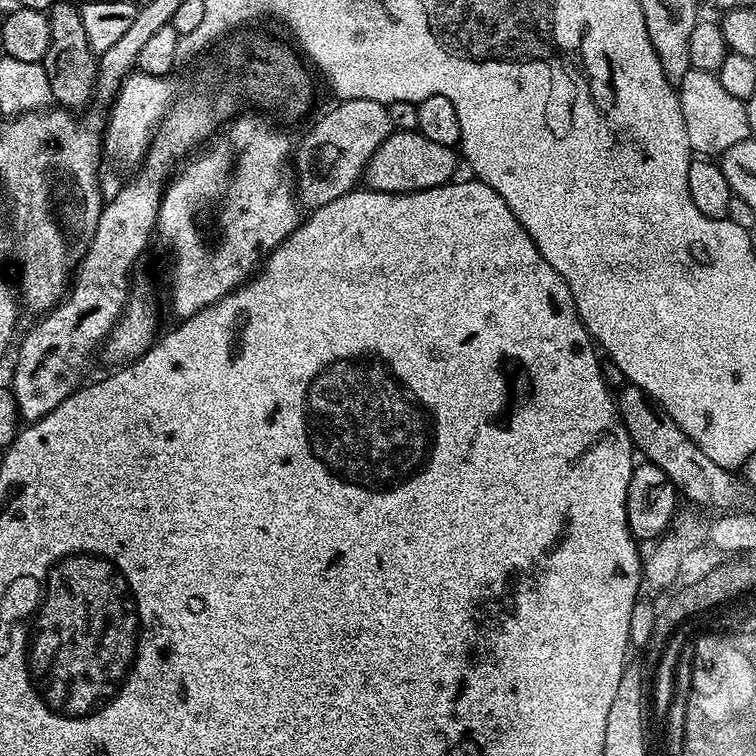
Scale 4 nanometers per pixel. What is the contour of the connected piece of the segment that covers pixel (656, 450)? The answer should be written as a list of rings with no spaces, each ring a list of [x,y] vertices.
[[[625,383],[624,389],[615,393],[616,406],[620,410],[620,417],[626,426],[626,430],[632,439],[632,447],[637,453],[640,452],[645,461],[662,470],[674,482],[677,493],[684,496],[692,504],[701,504],[704,508],[724,508],[720,510],[732,510],[740,500],[740,484],[735,480],[733,473],[727,468],[718,466],[711,458],[706,458],[702,450],[692,441],[666,414],[666,410],[650,394],[646,394],[638,386]]]

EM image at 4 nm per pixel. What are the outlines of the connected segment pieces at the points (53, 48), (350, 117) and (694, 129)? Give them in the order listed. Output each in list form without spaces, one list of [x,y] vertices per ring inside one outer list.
[[[53,3],[48,9],[50,22],[50,50],[46,50],[44,69],[50,82],[53,101],[65,110],[80,110],[88,99],[93,99],[96,90],[98,56],[92,51],[90,42],[86,42],[86,29],[82,27],[80,9],[74,3]]]
[[[354,98],[336,102],[336,105],[305,134],[304,141],[301,144],[299,141],[298,147],[295,149],[294,184],[298,189],[299,199],[305,205],[308,203],[309,209],[315,210],[326,206],[326,202],[334,202],[334,198],[342,198],[346,193],[353,191],[361,183],[374,150],[378,150],[378,146],[382,146],[382,142],[386,142],[386,138],[393,130],[390,114],[385,105],[374,102],[370,98]]]
[[[695,70],[687,72],[678,85],[678,95],[693,153],[704,158],[716,158],[730,150],[730,146],[738,146],[738,142],[749,139],[745,101],[734,98],[727,90],[722,90],[719,75]]]

